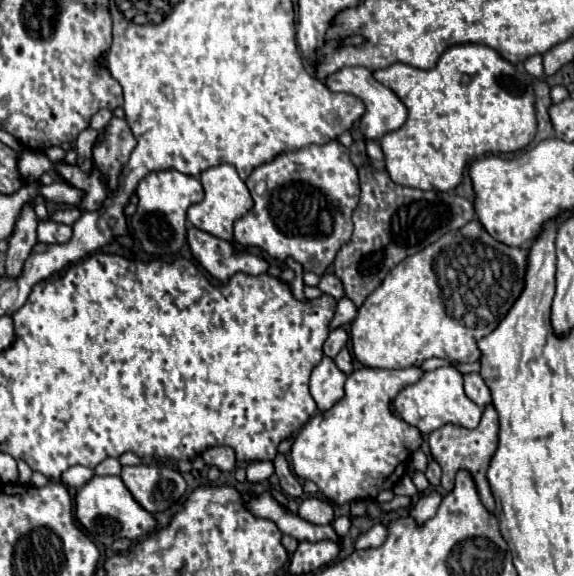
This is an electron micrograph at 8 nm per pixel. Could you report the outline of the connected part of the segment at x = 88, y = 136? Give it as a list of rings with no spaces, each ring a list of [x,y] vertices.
[[[85,128],[77,140],[75,140],[75,150],[77,150],[77,166],[83,170],[83,172],[91,172],[93,168],[93,160],[91,160],[91,150],[93,150],[93,144],[97,140],[97,132],[91,130],[91,128]]]

